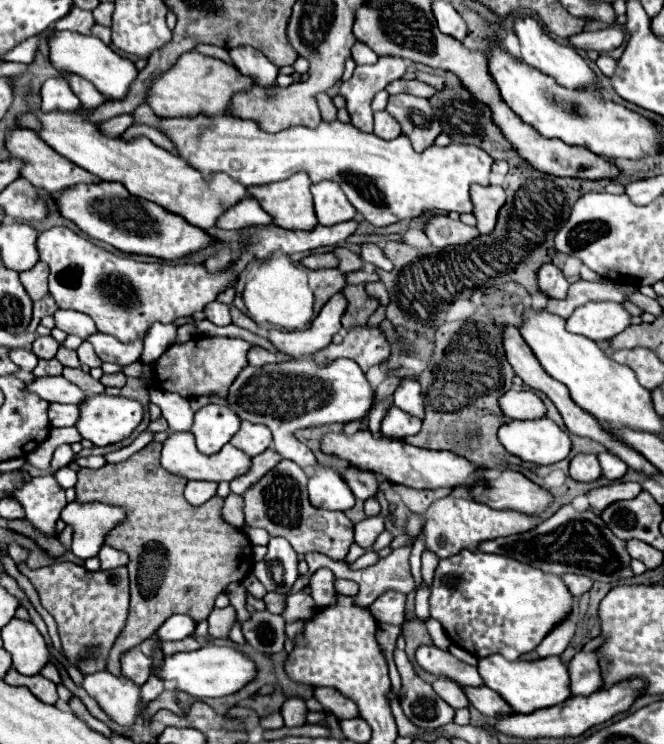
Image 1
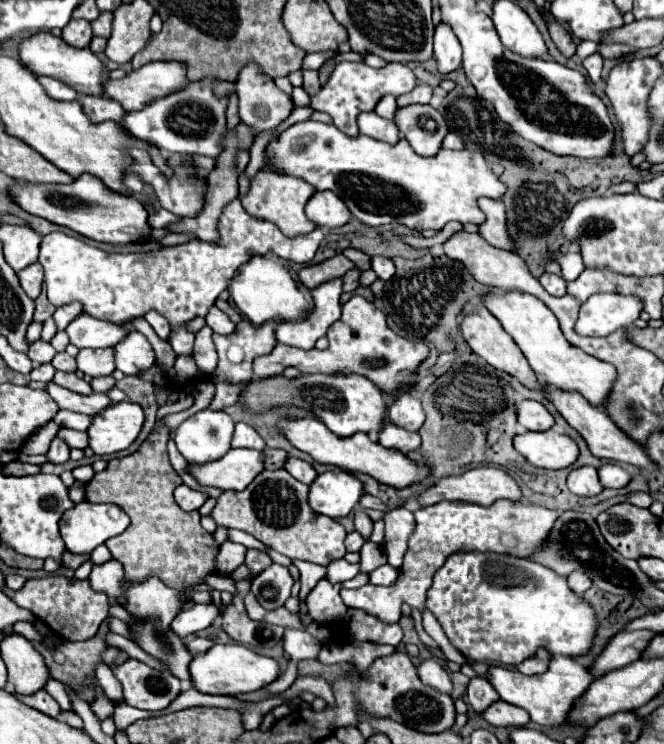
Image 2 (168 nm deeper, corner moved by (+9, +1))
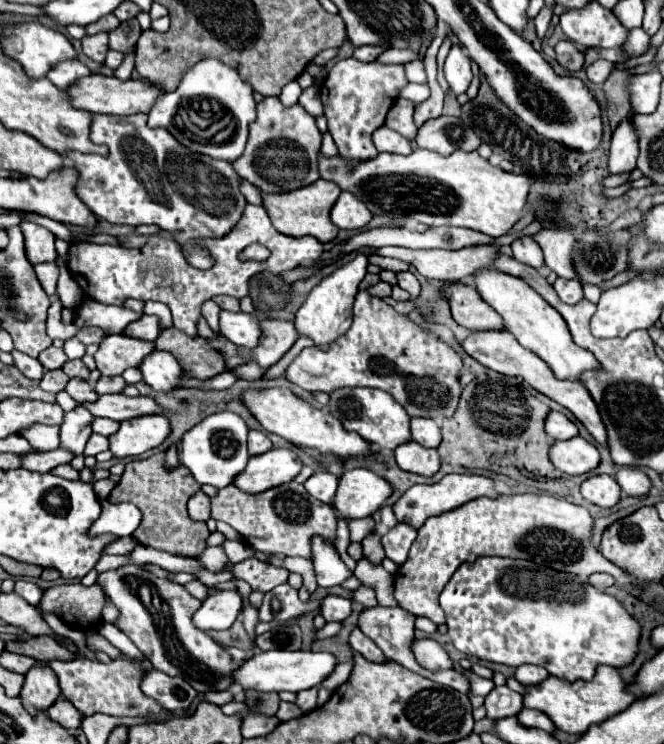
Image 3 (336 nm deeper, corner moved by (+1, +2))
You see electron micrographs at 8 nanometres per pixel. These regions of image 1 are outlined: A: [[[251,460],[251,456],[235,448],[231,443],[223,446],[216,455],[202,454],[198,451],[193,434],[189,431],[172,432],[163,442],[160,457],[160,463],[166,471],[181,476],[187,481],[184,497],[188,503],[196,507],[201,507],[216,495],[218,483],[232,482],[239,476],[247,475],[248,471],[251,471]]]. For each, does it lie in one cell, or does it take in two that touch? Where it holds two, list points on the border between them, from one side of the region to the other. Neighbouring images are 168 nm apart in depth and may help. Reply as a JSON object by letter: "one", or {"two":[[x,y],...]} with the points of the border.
{"A":{"two":[[187,481],[205,480],[217,483]]}}

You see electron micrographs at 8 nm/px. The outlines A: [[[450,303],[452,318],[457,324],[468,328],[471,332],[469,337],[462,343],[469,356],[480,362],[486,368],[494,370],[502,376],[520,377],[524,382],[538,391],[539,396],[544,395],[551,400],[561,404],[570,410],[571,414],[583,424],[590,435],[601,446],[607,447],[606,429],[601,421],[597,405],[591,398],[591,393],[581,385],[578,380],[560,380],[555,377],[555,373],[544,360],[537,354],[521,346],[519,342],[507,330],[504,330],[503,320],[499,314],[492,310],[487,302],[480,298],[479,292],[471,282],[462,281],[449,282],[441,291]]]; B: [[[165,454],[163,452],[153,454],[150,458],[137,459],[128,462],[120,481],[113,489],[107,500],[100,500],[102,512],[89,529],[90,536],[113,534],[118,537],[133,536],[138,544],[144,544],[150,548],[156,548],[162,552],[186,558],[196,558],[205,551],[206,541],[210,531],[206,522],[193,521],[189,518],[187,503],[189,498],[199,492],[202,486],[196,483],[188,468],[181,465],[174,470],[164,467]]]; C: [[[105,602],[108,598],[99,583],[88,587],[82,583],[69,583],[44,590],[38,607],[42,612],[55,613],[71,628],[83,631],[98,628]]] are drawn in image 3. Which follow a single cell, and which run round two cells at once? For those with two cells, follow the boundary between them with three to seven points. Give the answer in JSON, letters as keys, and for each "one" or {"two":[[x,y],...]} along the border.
{"A":{"two":[[503,329],[487,330],[471,332]]},"B":{"two":[[107,500],[111,502],[131,502],[141,513],[140,523],[132,535]]},"C":"one"}

